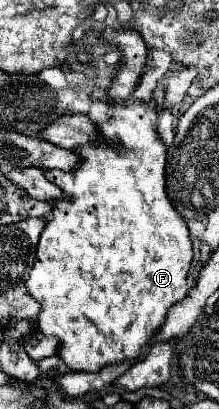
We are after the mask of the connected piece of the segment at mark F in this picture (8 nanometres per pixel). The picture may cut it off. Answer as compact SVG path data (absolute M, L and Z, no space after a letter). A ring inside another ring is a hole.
M105 28L101 40L103 44L117 46L121 52L121 66L107 90L111 114L107 122L95 122L99 130L97 144L89 142L73 150L79 156L75 170L45 170L45 178L63 190L63 198L51 204L53 218L41 232L37 262L25 282L29 294L41 304L39 328L43 334L55 334L63 342L63 354L59 358L71 370L85 372L97 372L107 364L133 360L141 354L141 348L161 328L167 310L187 296L189 288L185 278L193 260L187 224L165 190L167 148L157 134L157 102L153 98L135 98L135 88L139 86L147 60L145 42L133 28Z

